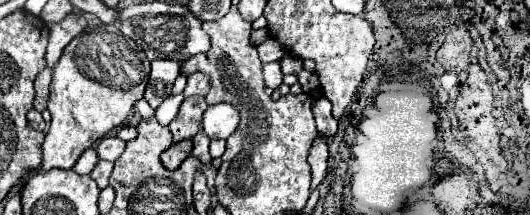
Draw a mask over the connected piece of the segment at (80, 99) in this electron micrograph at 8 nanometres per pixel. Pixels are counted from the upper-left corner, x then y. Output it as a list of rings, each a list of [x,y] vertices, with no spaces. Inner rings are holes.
[[[98,24],[78,34],[54,66],[48,98],[51,122],[42,148],[42,170],[72,168],[86,148],[102,140],[110,130],[120,128],[134,104],[144,96],[148,76],[150,60],[144,50],[124,36],[116,24]]]

